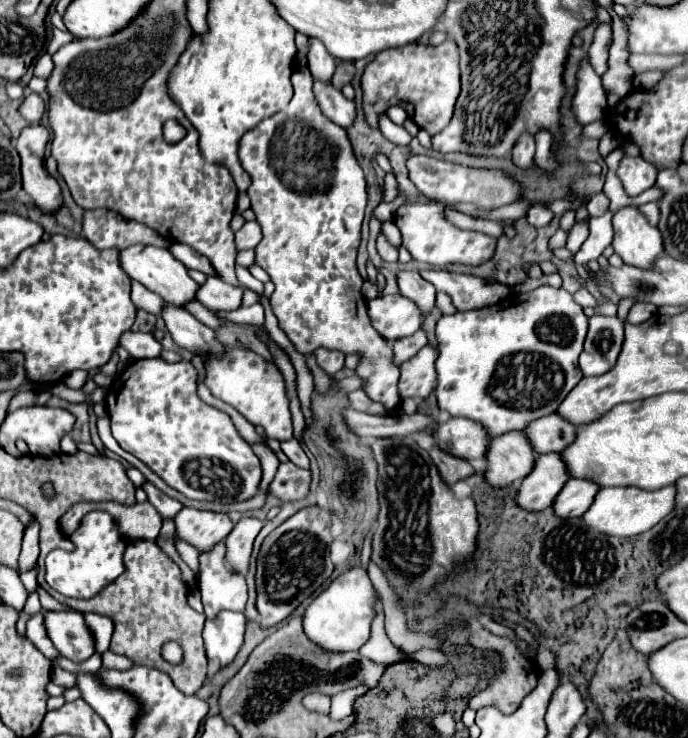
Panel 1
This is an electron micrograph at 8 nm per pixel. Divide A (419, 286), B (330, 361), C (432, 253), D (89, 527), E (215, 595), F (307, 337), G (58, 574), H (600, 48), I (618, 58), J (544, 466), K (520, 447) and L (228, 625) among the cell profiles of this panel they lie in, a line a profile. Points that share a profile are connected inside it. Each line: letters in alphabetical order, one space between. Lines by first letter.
A
B
C
D G
E
F
H
I
J
K
L

